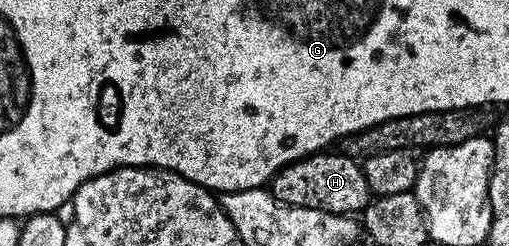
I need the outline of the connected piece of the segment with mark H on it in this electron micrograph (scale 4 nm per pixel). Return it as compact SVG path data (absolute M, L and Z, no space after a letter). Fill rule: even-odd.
M336 150L320 151L285 166L272 178L270 189L276 200L295 207L314 208L345 216L359 213L371 202L372 193L357 159Z

